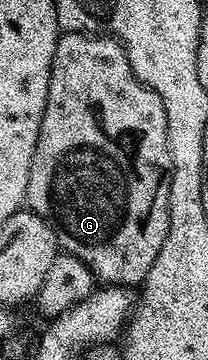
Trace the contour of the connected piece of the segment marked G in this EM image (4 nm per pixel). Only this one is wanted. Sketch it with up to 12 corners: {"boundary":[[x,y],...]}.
{"boundary":[[117,38],[52,56],[25,205],[99,283],[170,227],[168,116]]}

